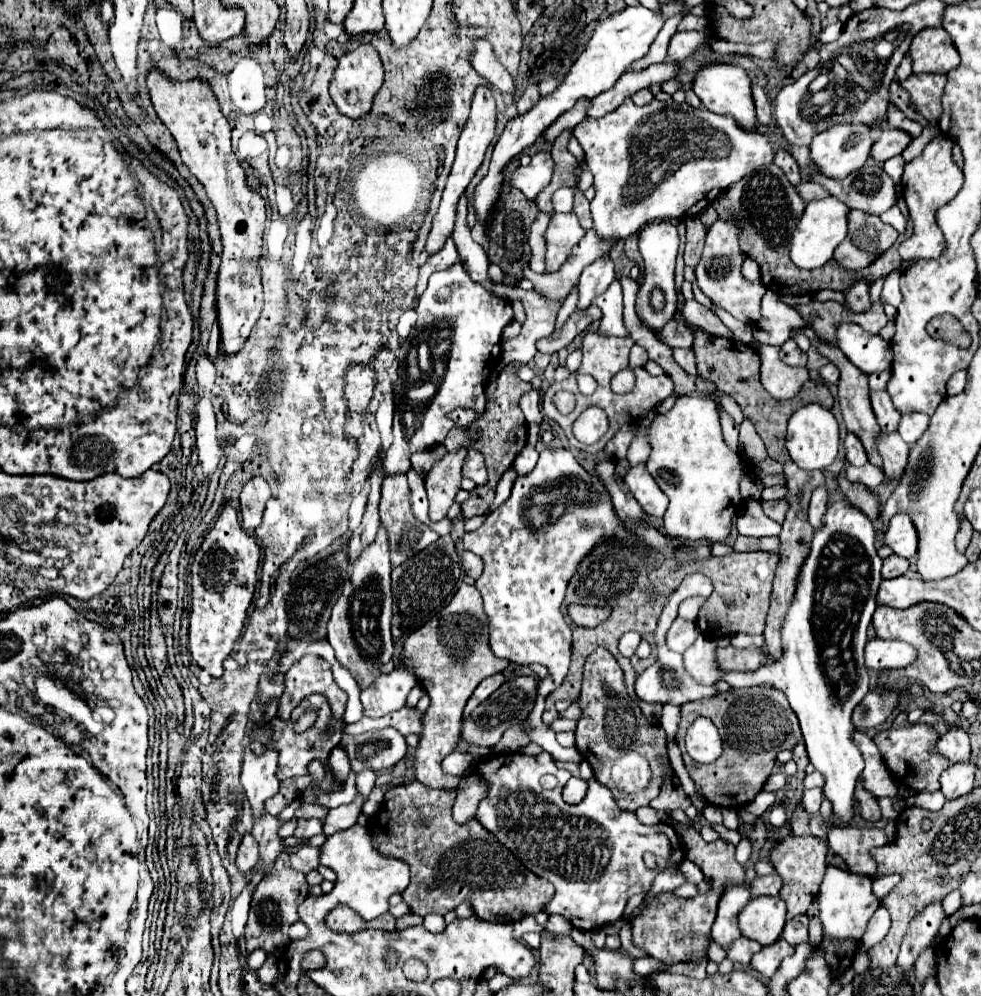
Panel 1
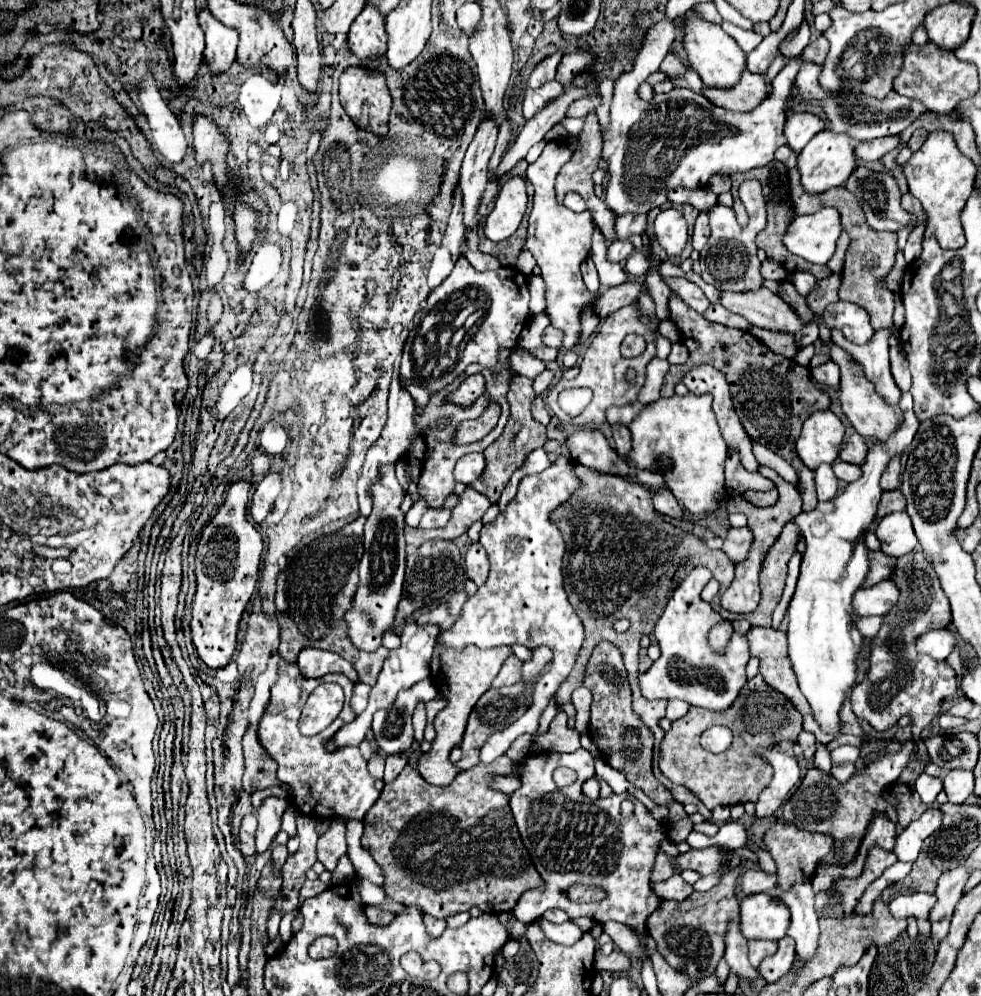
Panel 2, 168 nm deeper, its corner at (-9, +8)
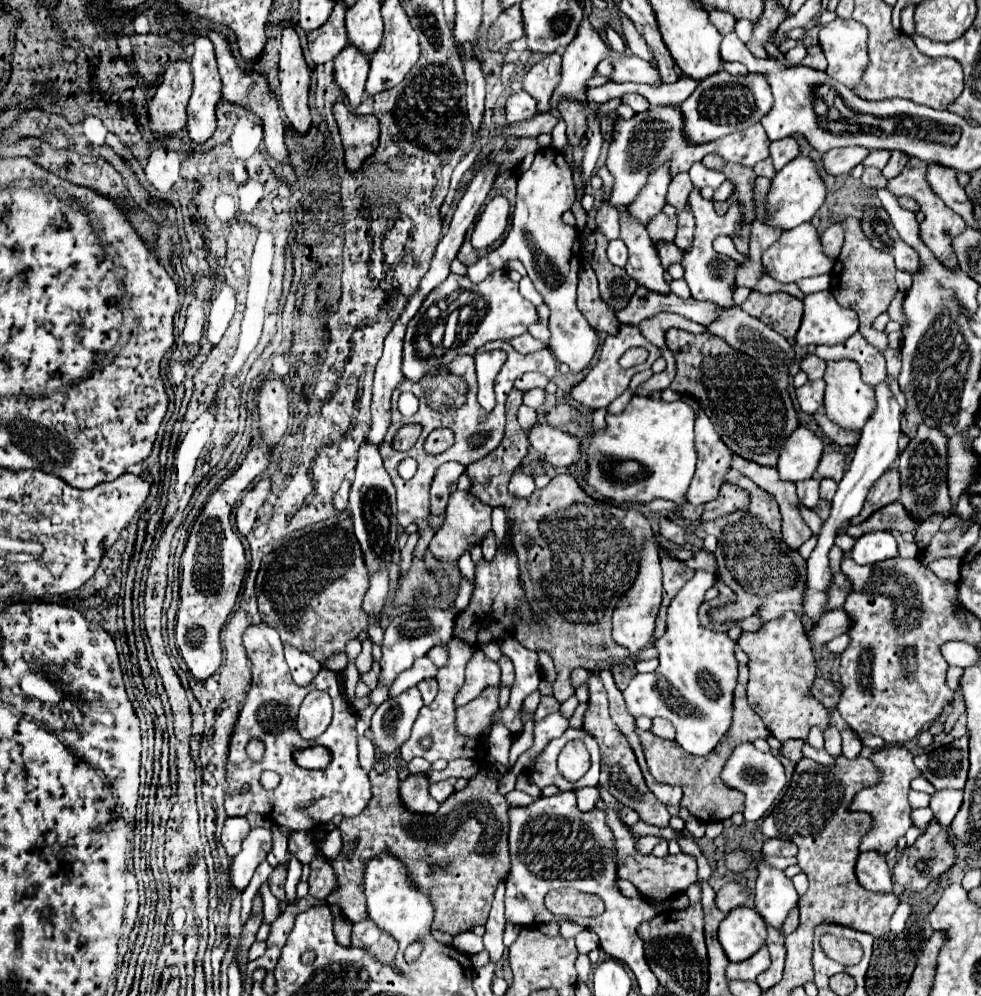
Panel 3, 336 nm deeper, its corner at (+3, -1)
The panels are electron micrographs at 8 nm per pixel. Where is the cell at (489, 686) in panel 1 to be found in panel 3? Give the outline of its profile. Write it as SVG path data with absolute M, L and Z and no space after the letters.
M502 656L502 658L498 660L498 664L500 664L500 668L502 668L502 684L504 684L504 686L510 686L512 680L514 680L514 666L512 666L512 660L510 660L508 656Z

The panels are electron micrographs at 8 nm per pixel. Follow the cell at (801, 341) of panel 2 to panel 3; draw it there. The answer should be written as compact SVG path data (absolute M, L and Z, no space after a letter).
M830 290L804 296L802 326L796 336L800 346L836 344L858 330L856 312L838 306Z

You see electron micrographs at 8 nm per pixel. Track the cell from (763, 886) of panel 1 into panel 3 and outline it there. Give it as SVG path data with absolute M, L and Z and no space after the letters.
M730 882L716 892L716 908L722 910L724 914L728 914L732 908L742 906L746 902L748 894L750 894L750 890L746 886Z

